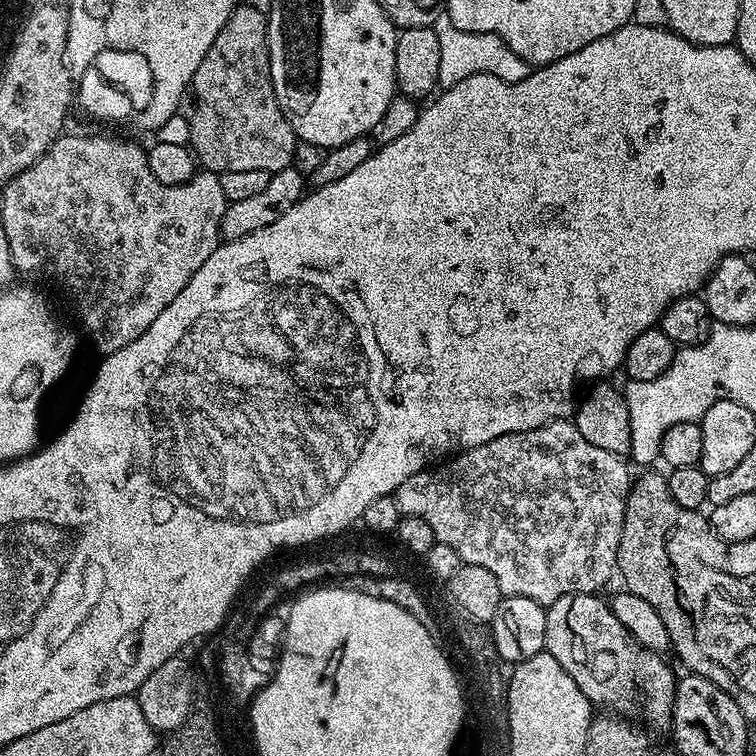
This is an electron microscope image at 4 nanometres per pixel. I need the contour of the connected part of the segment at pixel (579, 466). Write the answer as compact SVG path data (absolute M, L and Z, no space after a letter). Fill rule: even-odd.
M554 420L543 428L465 448L455 458L406 478L396 488L394 499L401 516L423 518L437 541L454 546L463 563L490 570L504 596L534 598L534 602L547 606L566 594L599 593L608 572L617 571L618 542L630 487L629 465L624 463L610 450L586 442L575 423Z

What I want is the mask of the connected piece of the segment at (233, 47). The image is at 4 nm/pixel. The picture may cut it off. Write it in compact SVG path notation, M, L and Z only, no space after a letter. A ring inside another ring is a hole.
M244 2L232 11L226 26L218 30L218 38L214 38L210 50L206 50L206 58L202 58L202 63L198 65L190 92L196 95L192 104L190 147L201 169L217 174L226 170L266 170L273 173L293 167L298 141L274 94L268 49L268 17L261 9Z

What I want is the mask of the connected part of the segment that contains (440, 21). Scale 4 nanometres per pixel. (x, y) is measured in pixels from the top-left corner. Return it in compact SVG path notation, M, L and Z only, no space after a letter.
M440 14L435 17L434 27L438 34L439 65L438 78L441 89L454 86L462 82L462 78L470 78L470 74L494 74L494 78L502 78L502 82L522 82L530 71L530 66L502 38L489 32L467 32L458 30L454 22L447 15Z

